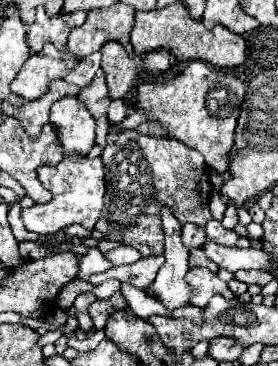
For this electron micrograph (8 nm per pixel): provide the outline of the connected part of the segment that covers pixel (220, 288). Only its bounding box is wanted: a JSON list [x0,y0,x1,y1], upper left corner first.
[185,267,233,307]

